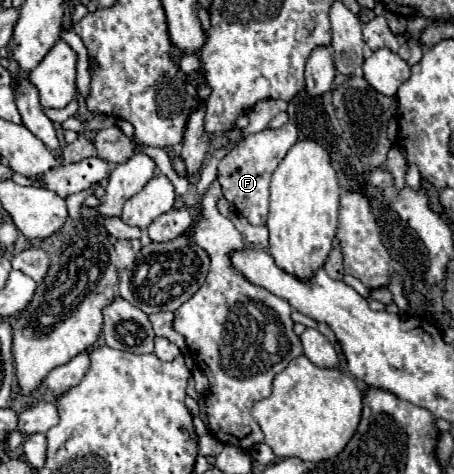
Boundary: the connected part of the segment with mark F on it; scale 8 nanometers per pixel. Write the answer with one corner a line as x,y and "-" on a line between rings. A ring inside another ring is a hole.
284,124
276,130
262,130
258,134
248,136
242,140
218,166
218,180
222,184
224,198
248,218
254,226
264,226
268,218
268,186
272,172
278,168
278,164
284,160
286,152
298,142
298,130
294,124

